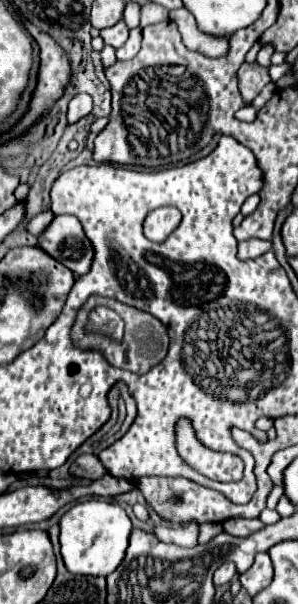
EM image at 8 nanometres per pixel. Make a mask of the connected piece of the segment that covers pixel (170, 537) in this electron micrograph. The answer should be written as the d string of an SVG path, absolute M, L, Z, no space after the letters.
M189 521L189 523L183 523L179 527L155 527L155 535L161 541L175 543L175 545L181 545L181 547L191 547L191 545L197 545L199 523Z

